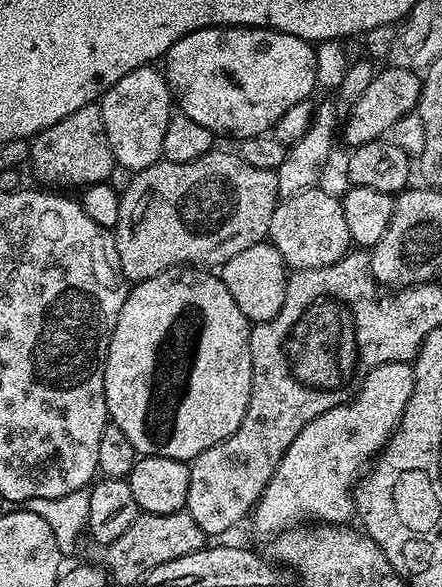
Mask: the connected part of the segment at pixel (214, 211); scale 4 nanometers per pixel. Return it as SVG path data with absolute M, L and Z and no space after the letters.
M214 150L195 162L182 164L158 162L130 179L133 181L119 196L121 205L115 225L121 275L126 281L140 282L178 266L220 266L235 258L239 250L247 250L247 246L255 246L268 237L271 214L275 214L279 202L277 173L255 170L255 166L247 166L240 156L229 152Z

